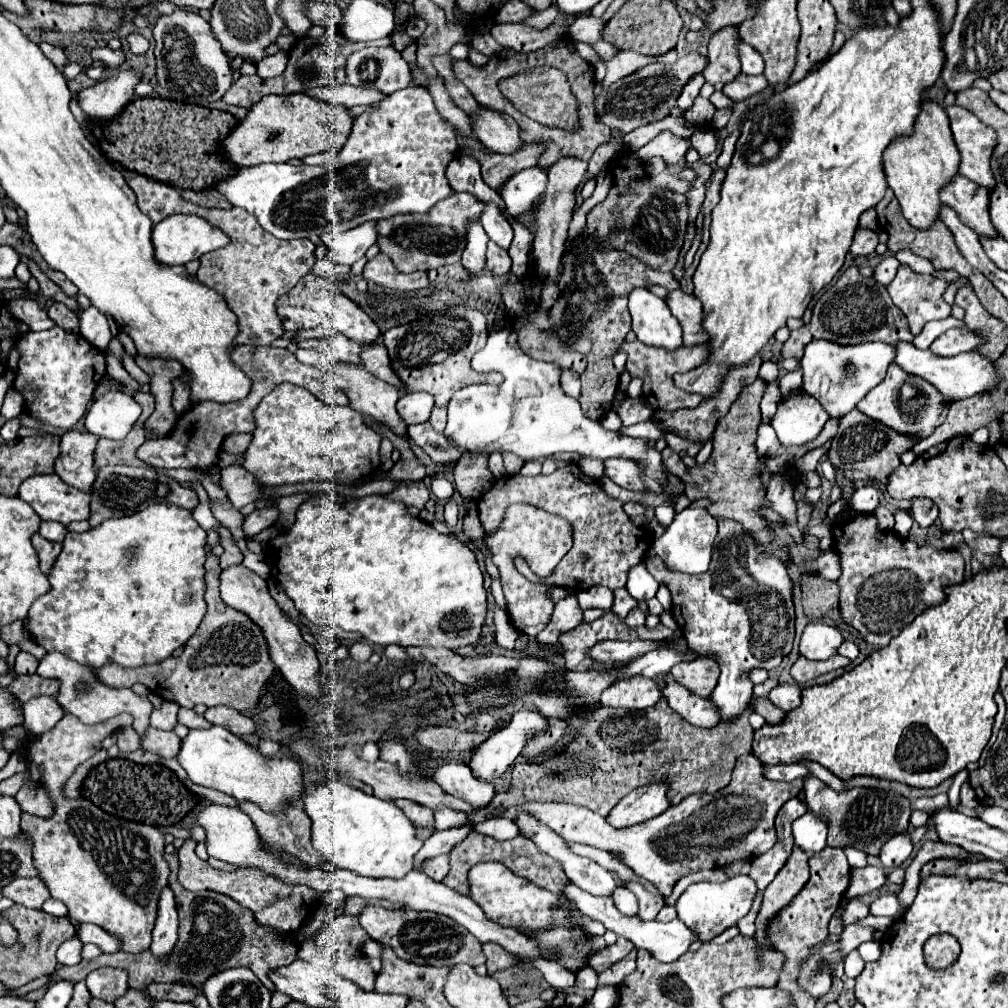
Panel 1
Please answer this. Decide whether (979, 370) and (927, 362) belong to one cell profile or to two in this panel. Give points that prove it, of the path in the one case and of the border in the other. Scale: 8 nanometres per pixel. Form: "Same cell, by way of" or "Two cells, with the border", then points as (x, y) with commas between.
Same cell, by way of (953, 364)

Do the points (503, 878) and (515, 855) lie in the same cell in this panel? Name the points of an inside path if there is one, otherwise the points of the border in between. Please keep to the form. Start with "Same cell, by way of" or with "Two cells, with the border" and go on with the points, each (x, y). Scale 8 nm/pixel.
Two cells, with the border (469, 896), (469, 871), (476, 864), (489, 861), (504, 864), (516, 876), (527, 878), (532, 884), (545, 888), (556, 894), (556, 896)

